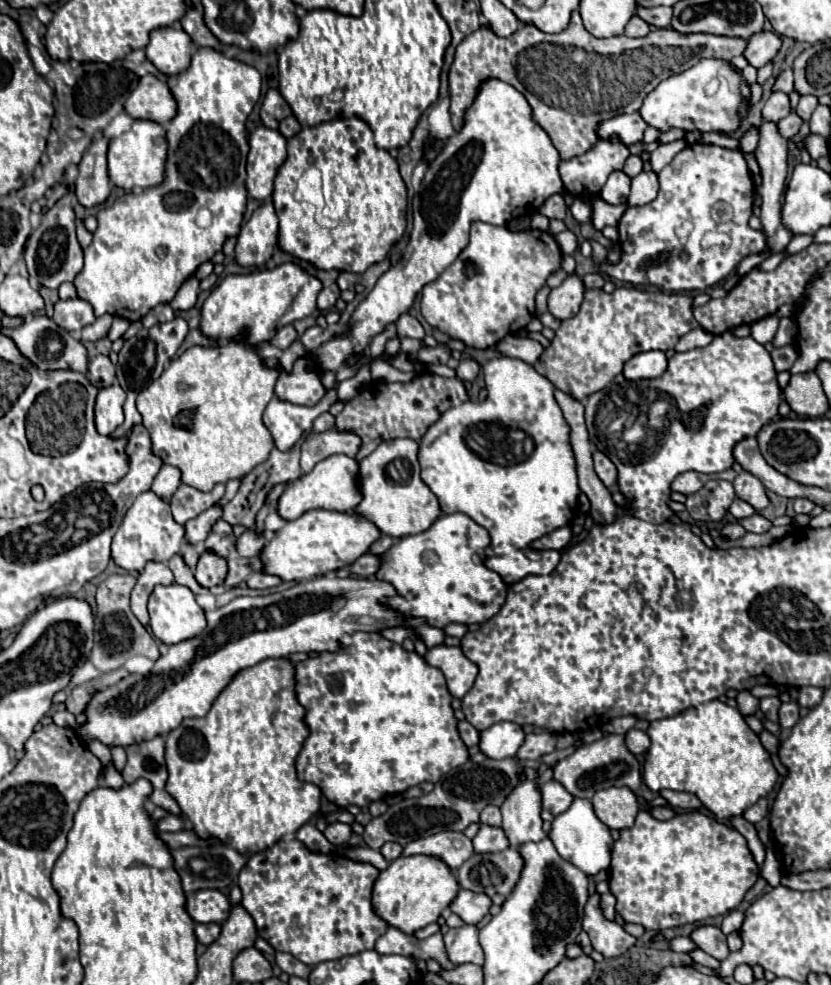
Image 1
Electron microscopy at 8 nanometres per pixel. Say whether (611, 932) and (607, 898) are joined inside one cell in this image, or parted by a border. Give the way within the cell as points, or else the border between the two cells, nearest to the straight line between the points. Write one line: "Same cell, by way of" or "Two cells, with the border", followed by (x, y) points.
Two cells, with the border (599, 894), (599, 905), (603, 917), (611, 921), (616, 921)

